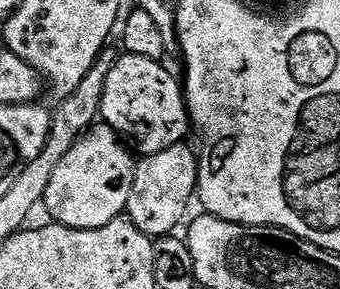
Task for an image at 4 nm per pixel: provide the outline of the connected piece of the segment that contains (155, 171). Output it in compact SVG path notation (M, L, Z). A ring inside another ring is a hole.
M190 144L164 148L164 152L147 154L137 159L132 180L132 196L128 196L125 217L150 239L164 238L175 233L186 209L196 198L198 189L199 155Z

